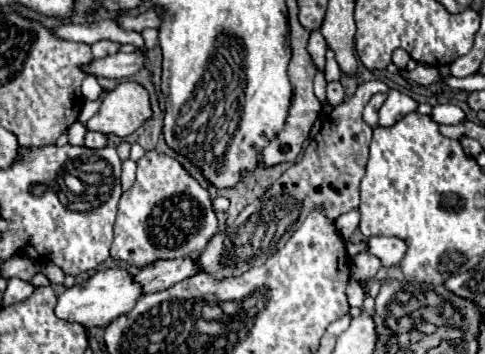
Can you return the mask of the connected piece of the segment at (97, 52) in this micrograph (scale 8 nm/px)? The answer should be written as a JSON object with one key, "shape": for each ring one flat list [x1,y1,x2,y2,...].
{"shape":[[100,40,100,42,92,44,92,56,94,58,104,58,104,56,116,54,118,50,120,50,120,44,112,42,112,40]]}

